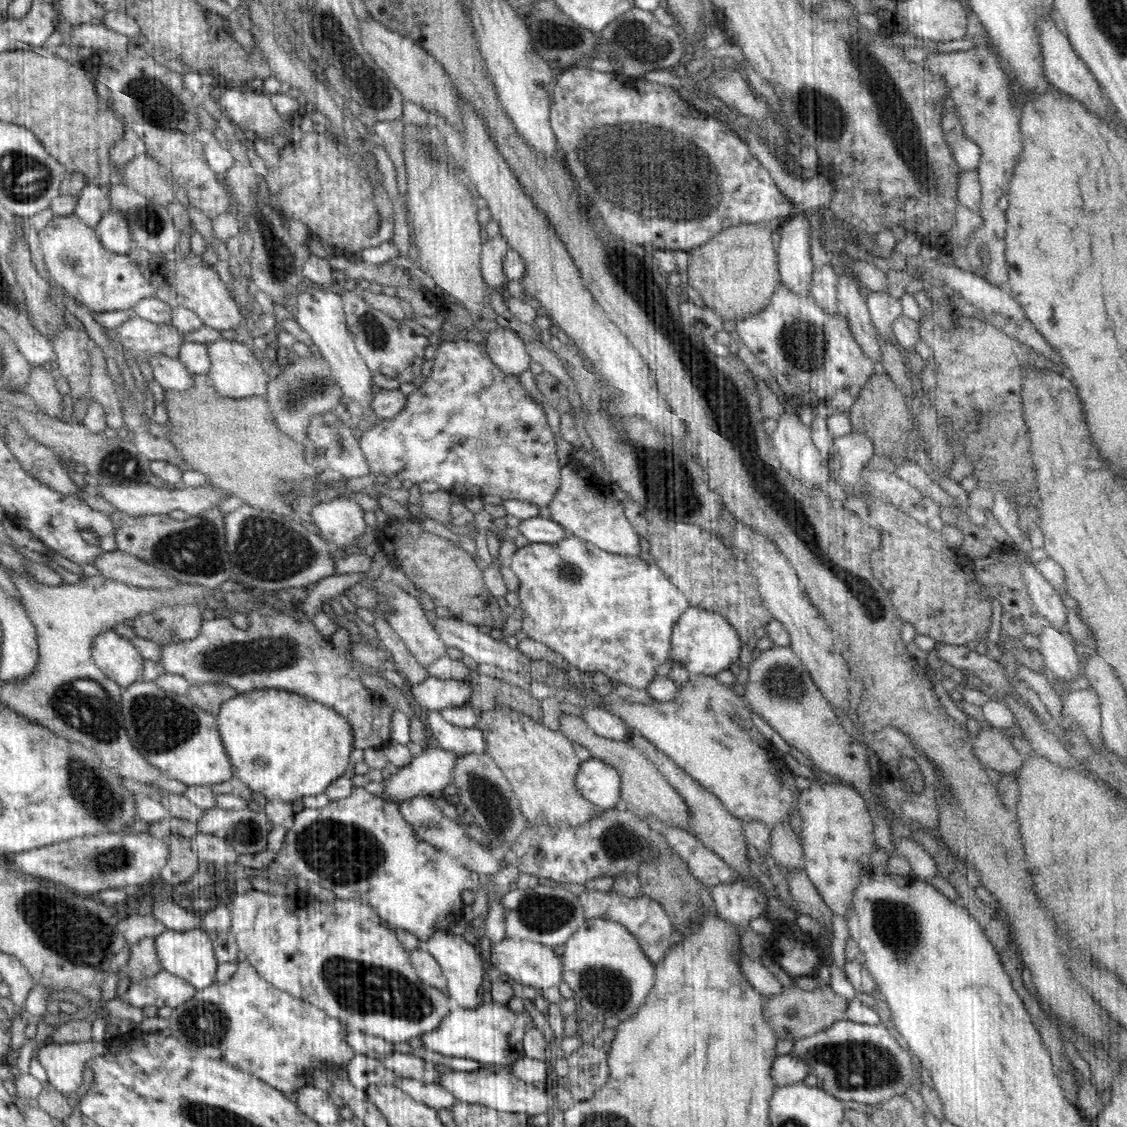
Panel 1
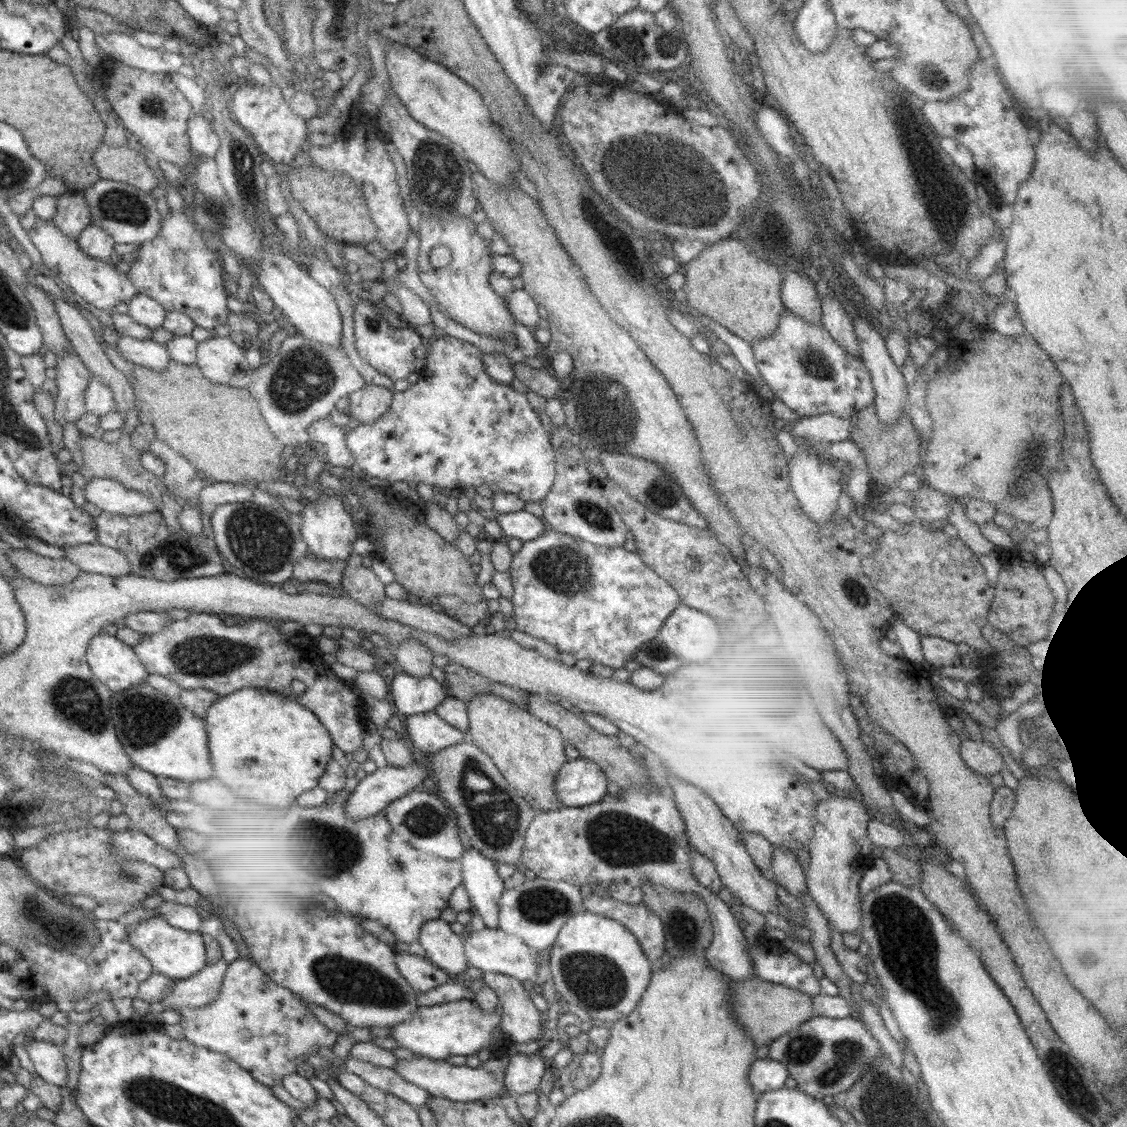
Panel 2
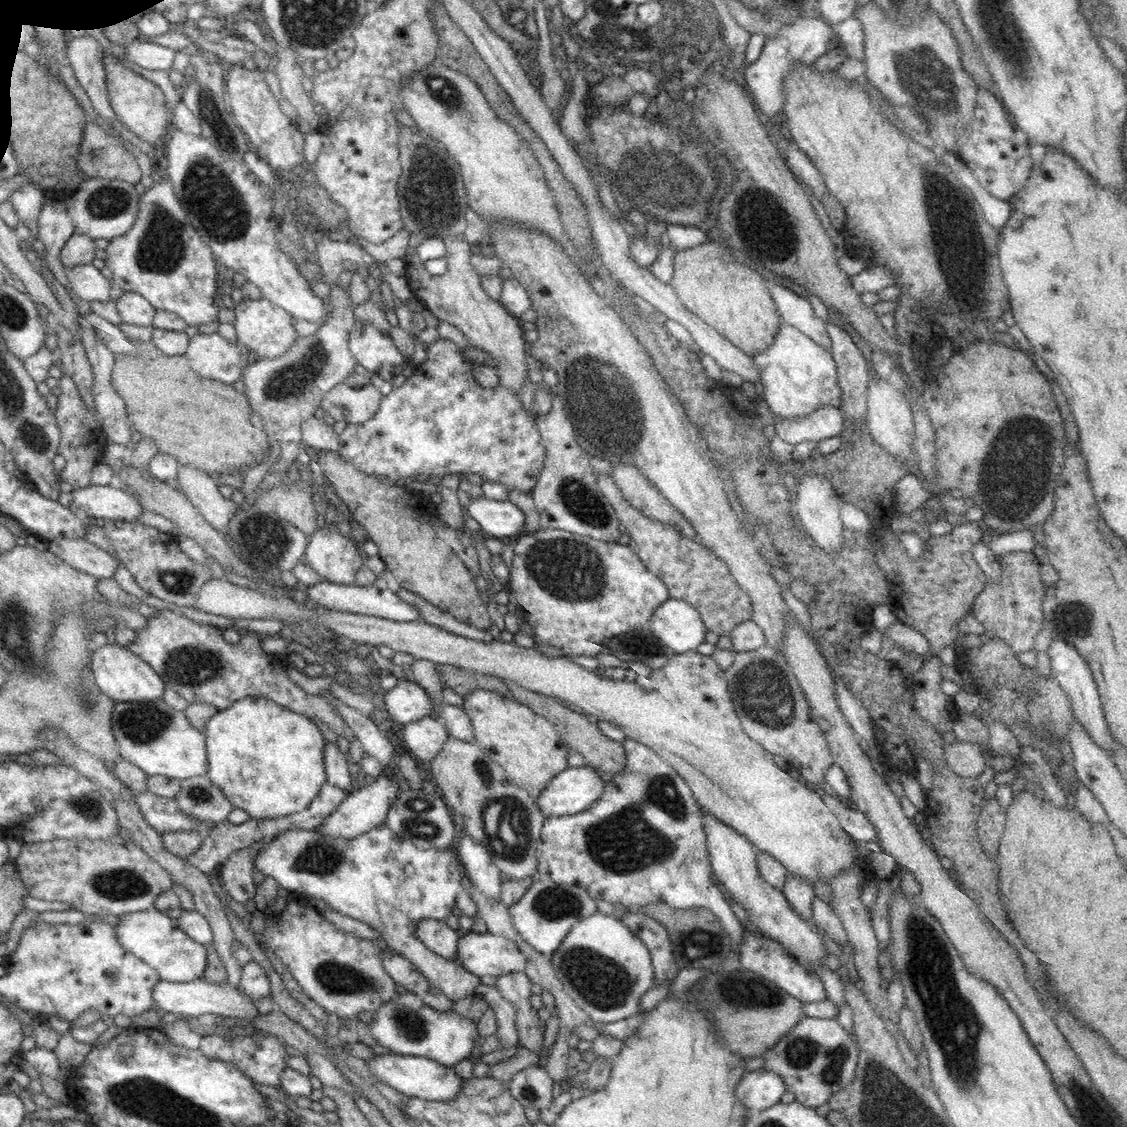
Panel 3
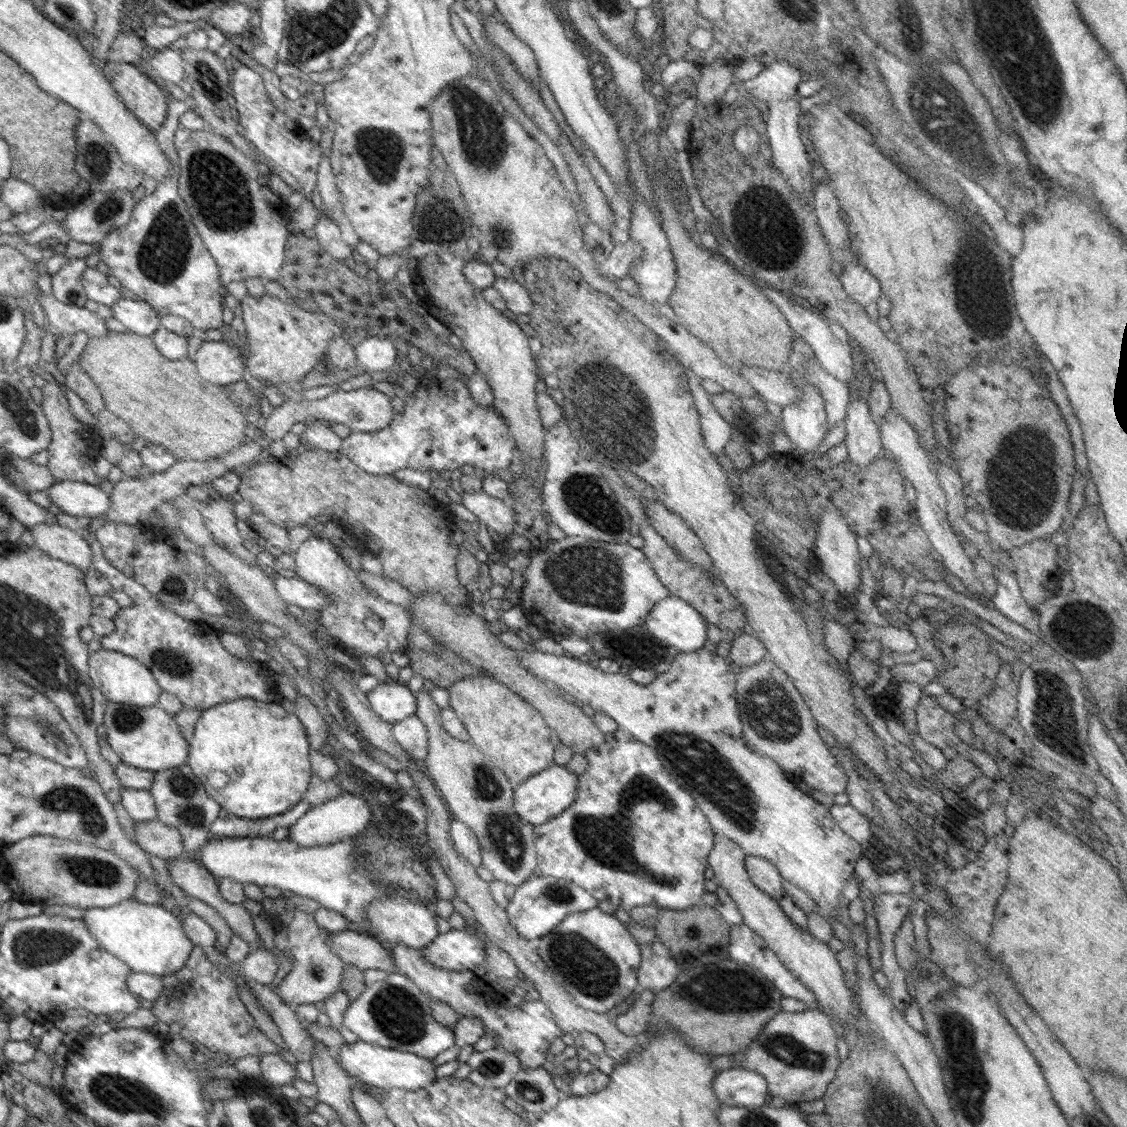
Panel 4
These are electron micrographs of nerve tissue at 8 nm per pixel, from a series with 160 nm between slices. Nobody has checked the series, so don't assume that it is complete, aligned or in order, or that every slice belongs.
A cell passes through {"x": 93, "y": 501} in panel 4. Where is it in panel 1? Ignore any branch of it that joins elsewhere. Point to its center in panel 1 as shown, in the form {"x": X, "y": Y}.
{"x": 146, "y": 500}

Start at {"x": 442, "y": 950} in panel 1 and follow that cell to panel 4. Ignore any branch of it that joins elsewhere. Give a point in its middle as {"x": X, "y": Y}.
{"x": 393, "y": 921}

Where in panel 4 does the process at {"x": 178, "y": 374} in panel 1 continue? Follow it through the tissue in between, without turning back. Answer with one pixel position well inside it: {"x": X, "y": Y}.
{"x": 65, "y": 318}

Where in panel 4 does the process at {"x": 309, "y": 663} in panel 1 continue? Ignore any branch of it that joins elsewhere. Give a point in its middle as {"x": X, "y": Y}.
{"x": 185, "y": 657}

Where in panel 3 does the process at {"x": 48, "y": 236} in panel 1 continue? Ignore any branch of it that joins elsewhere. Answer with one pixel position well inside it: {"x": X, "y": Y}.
{"x": 88, "y": 283}

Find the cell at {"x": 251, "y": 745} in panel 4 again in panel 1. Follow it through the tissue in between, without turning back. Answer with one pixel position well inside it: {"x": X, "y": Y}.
{"x": 287, "y": 747}

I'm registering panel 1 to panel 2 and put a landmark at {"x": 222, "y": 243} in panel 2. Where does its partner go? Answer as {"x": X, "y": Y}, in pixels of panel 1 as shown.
{"x": 229, "y": 247}

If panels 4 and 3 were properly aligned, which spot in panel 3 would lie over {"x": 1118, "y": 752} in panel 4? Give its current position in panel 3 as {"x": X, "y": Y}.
{"x": 1111, "y": 747}

